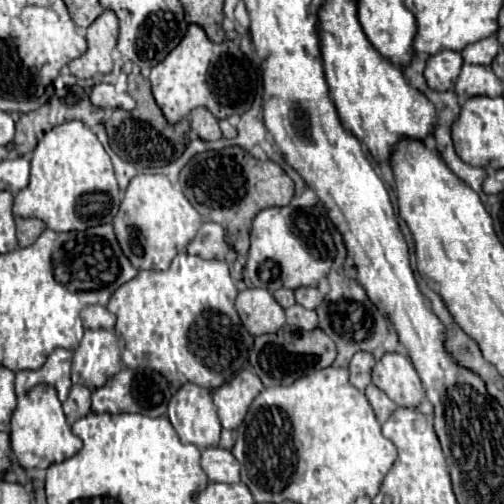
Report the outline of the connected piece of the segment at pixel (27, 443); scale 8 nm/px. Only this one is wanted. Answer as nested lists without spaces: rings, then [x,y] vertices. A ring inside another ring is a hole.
[[[37,385],[17,403],[11,417],[9,437],[11,437],[11,451],[23,469],[35,469],[35,467],[47,469],[53,463],[61,463],[73,457],[83,447],[79,437],[73,435],[71,425],[65,421],[57,389],[51,385]]]

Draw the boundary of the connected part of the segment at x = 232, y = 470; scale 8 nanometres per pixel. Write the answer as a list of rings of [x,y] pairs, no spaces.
[[[221,447],[203,449],[201,467],[211,481],[239,483],[239,461],[227,449],[221,449]]]

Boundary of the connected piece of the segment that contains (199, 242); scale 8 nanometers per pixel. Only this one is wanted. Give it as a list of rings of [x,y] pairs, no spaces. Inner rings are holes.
[[[203,223],[197,231],[197,237],[187,245],[186,251],[203,259],[225,259],[229,251],[225,229],[219,223]]]

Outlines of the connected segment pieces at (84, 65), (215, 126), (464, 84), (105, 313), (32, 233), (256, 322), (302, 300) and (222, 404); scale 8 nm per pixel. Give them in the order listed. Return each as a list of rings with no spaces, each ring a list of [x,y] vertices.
[[[109,9],[103,11],[89,27],[87,27],[87,51],[69,63],[69,69],[79,79],[91,79],[95,75],[111,73],[113,59],[111,51],[117,43],[117,17]]]
[[[197,107],[189,113],[189,121],[191,121],[191,129],[203,139],[203,141],[217,141],[221,139],[221,129],[219,129],[219,121],[205,109],[205,107]]]
[[[465,63],[455,83],[455,93],[461,101],[477,95],[499,97],[503,95],[503,83],[499,81],[499,77],[495,77],[495,73],[489,67]]]
[[[87,305],[81,311],[81,319],[83,319],[85,329],[113,329],[115,327],[115,315],[103,305]]]
[[[17,219],[17,239],[19,239],[19,247],[27,247],[31,243],[37,241],[39,233],[43,233],[45,225],[39,219]]]
[[[245,289],[235,299],[243,327],[253,335],[275,333],[285,325],[285,311],[267,289]]]
[[[299,287],[295,289],[295,299],[305,309],[315,309],[323,301],[323,293],[317,287]]]
[[[243,370],[231,381],[213,391],[213,403],[219,409],[219,421],[223,429],[237,429],[243,421],[249,405],[263,389],[263,383],[252,371]]]

